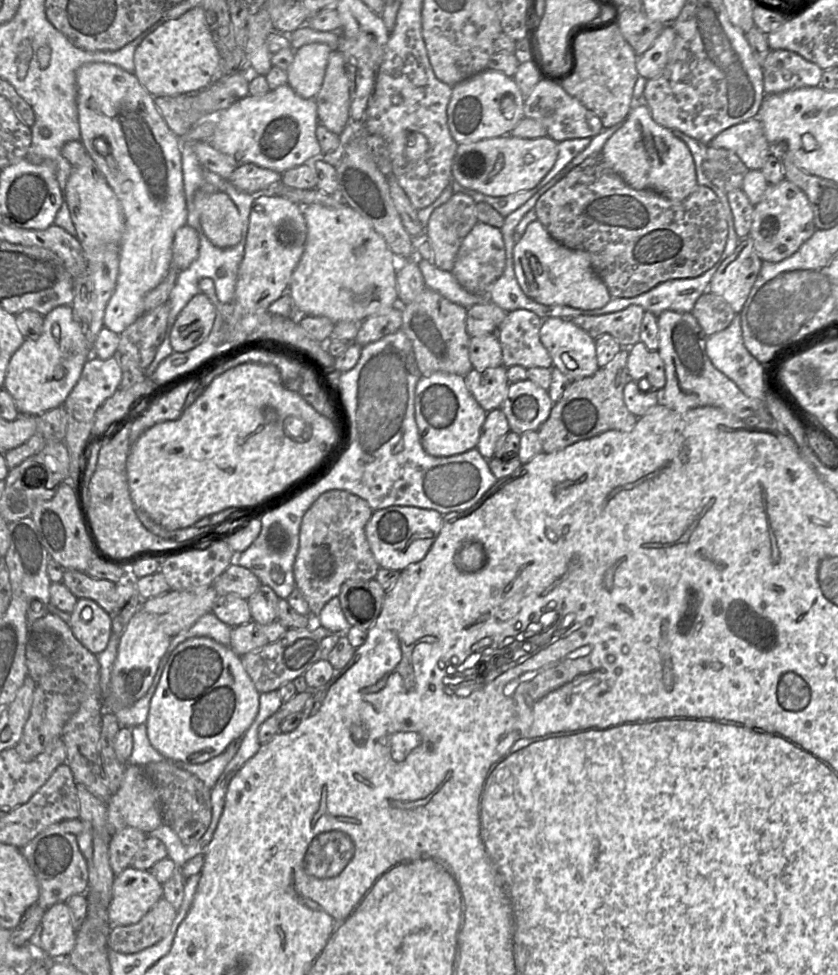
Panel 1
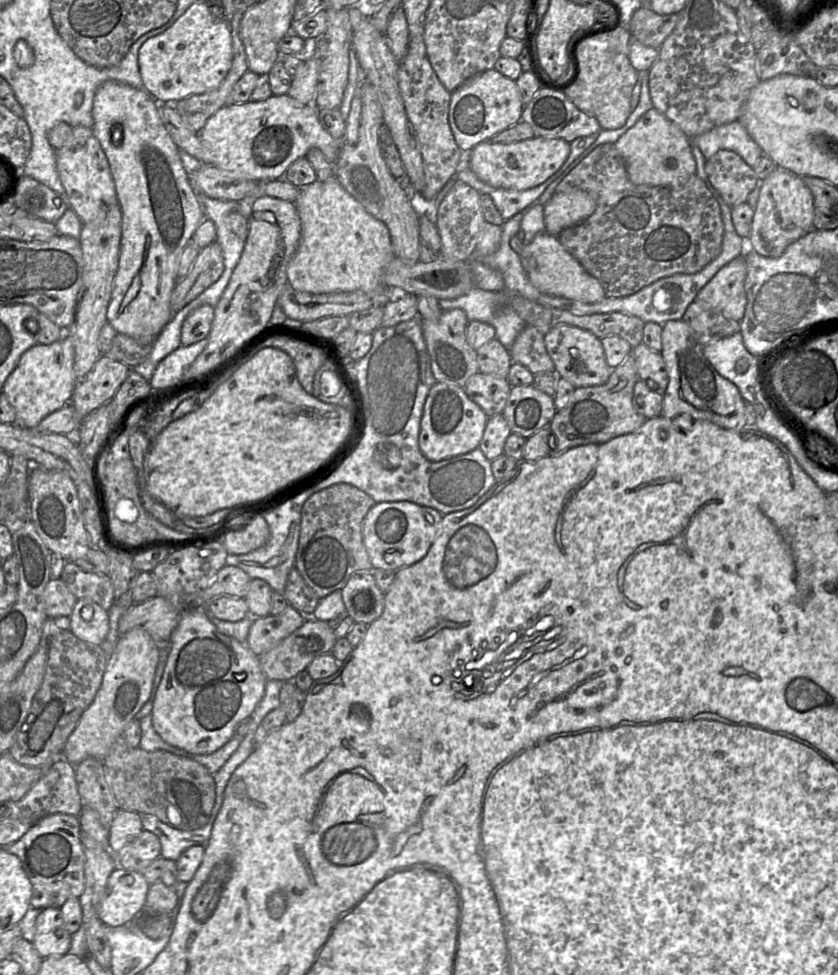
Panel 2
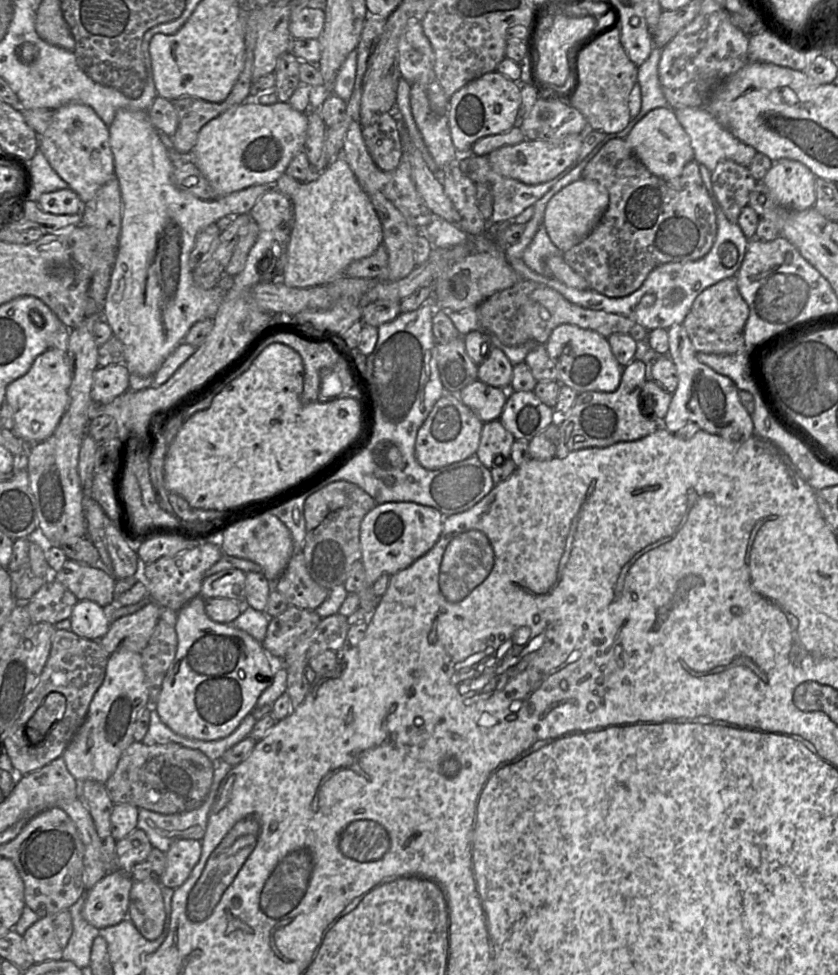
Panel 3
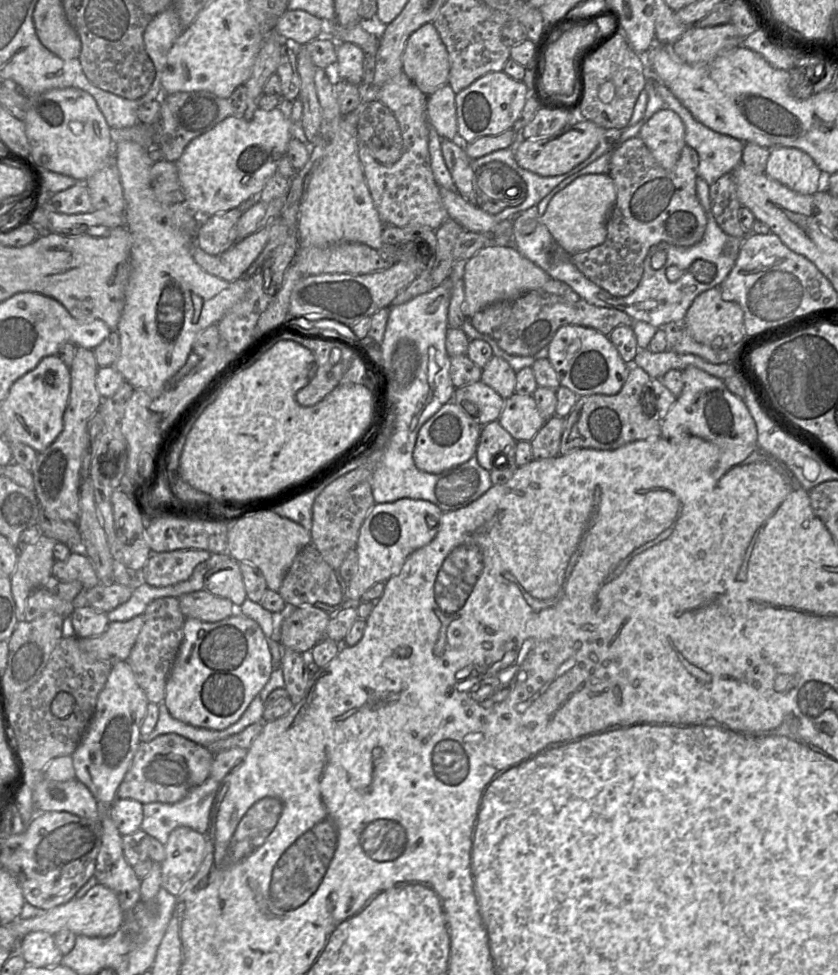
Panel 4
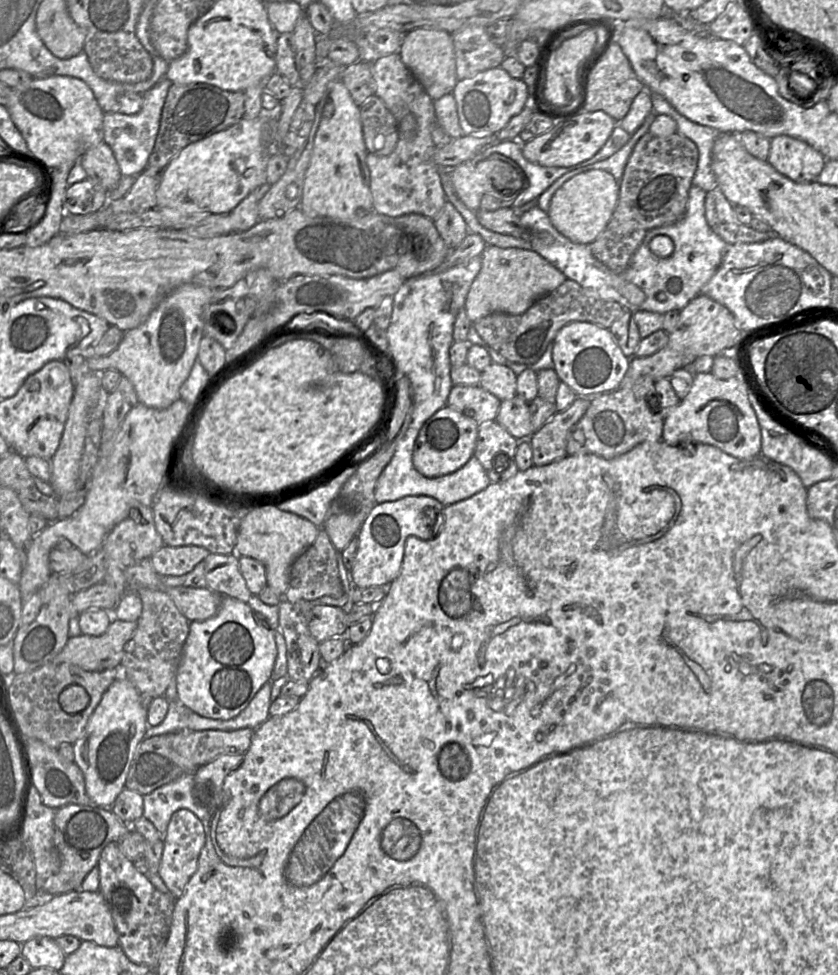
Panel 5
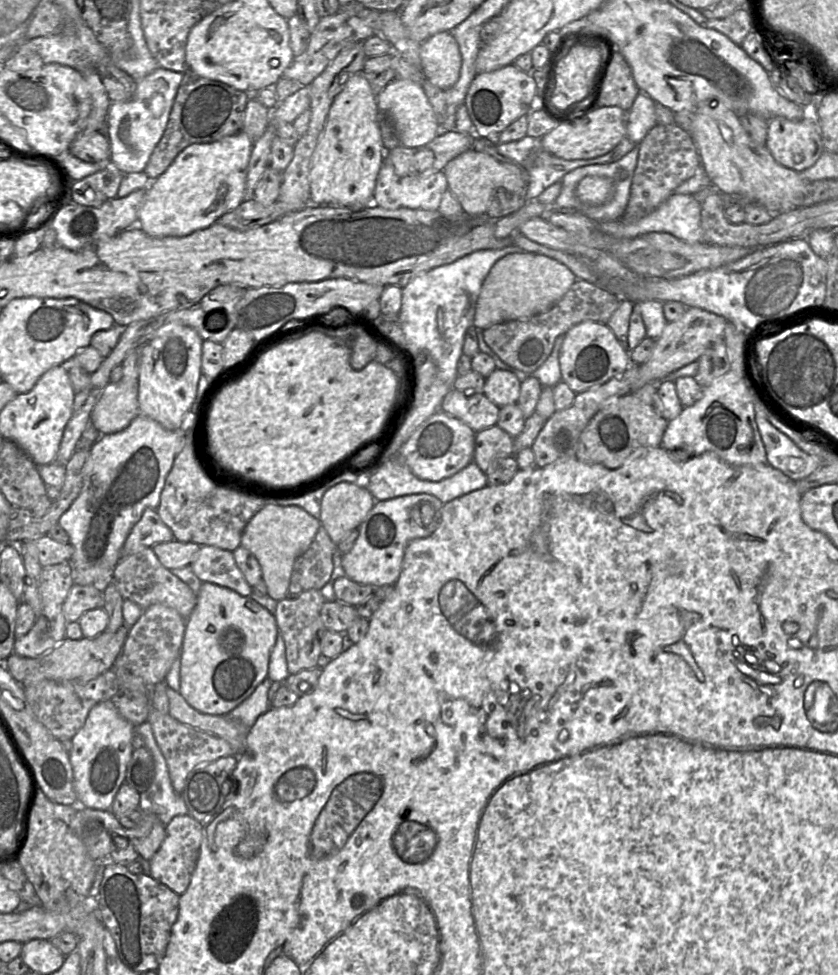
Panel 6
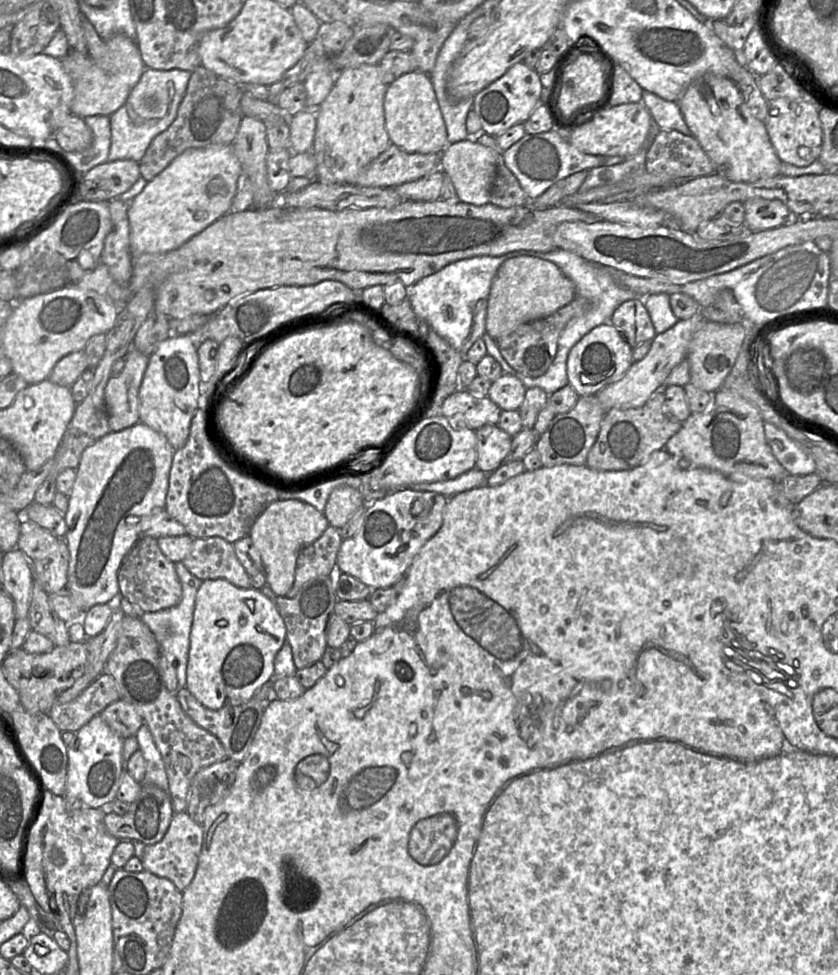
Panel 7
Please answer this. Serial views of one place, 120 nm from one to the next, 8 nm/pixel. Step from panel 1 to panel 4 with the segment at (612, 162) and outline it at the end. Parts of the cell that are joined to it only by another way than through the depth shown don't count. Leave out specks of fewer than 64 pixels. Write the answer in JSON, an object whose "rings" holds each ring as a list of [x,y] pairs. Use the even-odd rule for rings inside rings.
{"rings":[[[663,108],[654,113],[641,127],[638,136],[658,164],[672,169],[686,146],[685,127],[677,113]]]}

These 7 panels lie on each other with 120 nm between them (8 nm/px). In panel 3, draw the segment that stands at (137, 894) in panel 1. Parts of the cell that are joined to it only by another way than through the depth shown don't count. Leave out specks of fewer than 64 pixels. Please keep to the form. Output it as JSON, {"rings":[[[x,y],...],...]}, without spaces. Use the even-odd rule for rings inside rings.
{"rings":[[[122,870],[106,874],[94,887],[86,891],[86,900],[82,909],[84,919],[96,928],[105,928],[120,923],[128,917],[130,891],[134,883],[131,875]]]}

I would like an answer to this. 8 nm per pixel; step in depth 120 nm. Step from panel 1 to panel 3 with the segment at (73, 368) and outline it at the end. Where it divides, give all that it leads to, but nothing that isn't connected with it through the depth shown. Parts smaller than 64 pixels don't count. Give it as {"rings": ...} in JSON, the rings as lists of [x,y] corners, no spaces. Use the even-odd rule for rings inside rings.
{"rings":[[[49,348],[37,356],[27,373],[6,388],[5,402],[13,412],[12,431],[27,444],[37,444],[50,437],[68,406],[70,385],[67,352]]]}

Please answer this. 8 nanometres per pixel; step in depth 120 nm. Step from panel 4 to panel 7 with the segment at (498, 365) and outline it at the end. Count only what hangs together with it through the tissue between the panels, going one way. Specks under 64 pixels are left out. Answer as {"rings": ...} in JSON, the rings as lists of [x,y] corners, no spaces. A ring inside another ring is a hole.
{"rings":[[[503,373],[492,382],[488,397],[502,411],[519,410],[524,401],[527,388],[513,375]]]}

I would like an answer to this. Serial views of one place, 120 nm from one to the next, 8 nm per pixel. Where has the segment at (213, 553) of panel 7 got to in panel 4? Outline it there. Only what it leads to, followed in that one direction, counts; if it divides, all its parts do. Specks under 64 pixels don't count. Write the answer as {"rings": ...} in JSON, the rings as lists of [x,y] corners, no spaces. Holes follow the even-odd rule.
{"rings":[[[233,559],[219,563],[204,578],[204,590],[231,601],[238,609],[247,598],[239,563]]]}

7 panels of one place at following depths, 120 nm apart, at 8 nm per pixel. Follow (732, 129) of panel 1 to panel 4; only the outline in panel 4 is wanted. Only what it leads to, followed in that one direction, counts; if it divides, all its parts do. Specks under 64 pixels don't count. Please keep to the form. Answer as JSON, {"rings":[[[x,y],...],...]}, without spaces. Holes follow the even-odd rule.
{"rings":[[[649,80],[653,83],[656,93],[662,98],[665,107],[674,111],[681,118],[685,127],[686,145],[693,148],[699,157],[698,177],[704,179],[709,185],[742,163],[742,152],[745,143],[732,136],[718,133],[700,123],[691,112],[674,96],[674,94],[660,80]]]}

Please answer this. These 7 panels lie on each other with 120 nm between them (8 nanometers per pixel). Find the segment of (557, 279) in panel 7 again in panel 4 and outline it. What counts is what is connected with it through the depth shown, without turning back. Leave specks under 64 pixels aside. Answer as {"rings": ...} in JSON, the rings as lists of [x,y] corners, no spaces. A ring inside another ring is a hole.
{"rings":[[[485,246],[463,263],[464,301],[462,312],[467,318],[485,307],[502,301],[514,300],[543,286],[550,276],[524,257],[515,247]]]}

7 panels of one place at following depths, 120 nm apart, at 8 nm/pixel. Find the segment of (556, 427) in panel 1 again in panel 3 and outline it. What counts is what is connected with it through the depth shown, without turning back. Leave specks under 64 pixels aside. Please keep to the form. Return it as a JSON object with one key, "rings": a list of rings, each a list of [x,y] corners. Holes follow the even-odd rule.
{"rings":[[[632,360],[622,369],[621,381],[613,392],[585,391],[579,393],[570,411],[557,416],[559,439],[556,457],[563,458],[571,451],[589,447],[608,447],[621,441],[641,439],[660,426],[660,421],[645,414],[640,404],[640,393],[649,378],[649,365]]]}

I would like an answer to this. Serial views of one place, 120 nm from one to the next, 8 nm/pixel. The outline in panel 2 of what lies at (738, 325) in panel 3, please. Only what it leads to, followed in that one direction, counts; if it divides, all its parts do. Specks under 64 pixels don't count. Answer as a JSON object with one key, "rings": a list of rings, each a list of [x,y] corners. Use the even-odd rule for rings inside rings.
{"rings":[[[745,253],[724,265],[701,289],[695,300],[708,304],[724,317],[741,321],[747,305]]]}

